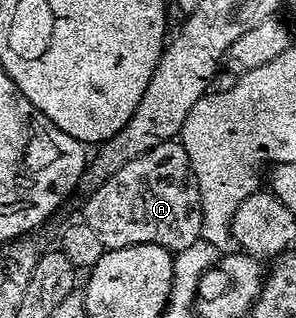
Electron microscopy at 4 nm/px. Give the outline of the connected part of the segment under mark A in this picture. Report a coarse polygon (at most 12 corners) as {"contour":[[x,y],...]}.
{"contour":[[177,139],[89,193],[107,250],[177,254],[202,236],[201,195]]}

